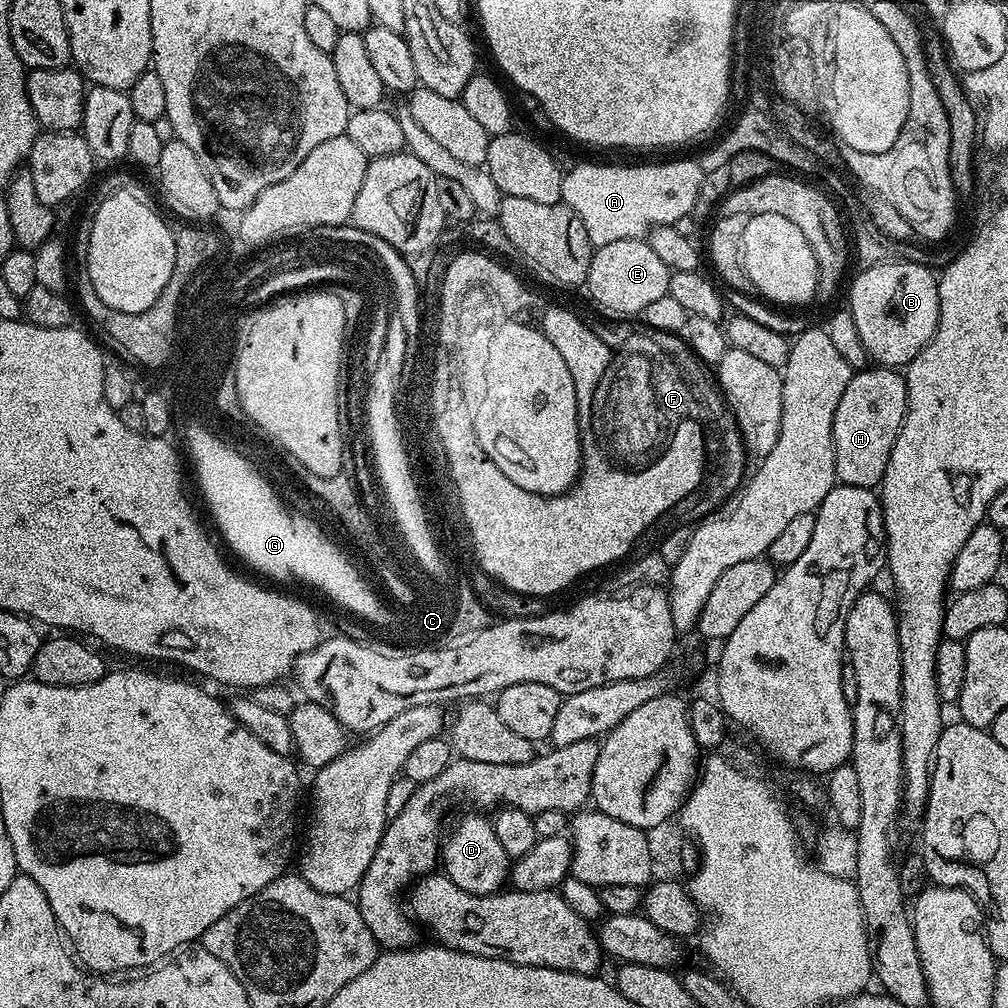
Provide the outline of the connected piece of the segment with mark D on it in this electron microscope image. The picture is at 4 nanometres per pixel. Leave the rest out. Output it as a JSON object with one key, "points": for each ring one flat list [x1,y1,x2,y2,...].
{"points":[[480,812,464,815,451,830,450,834,445,835,441,843,441,865,443,873,451,878,459,889,466,890,470,894,488,896,491,893,501,891,509,881,511,875,512,858,506,854,502,844,498,841,495,825]]}

